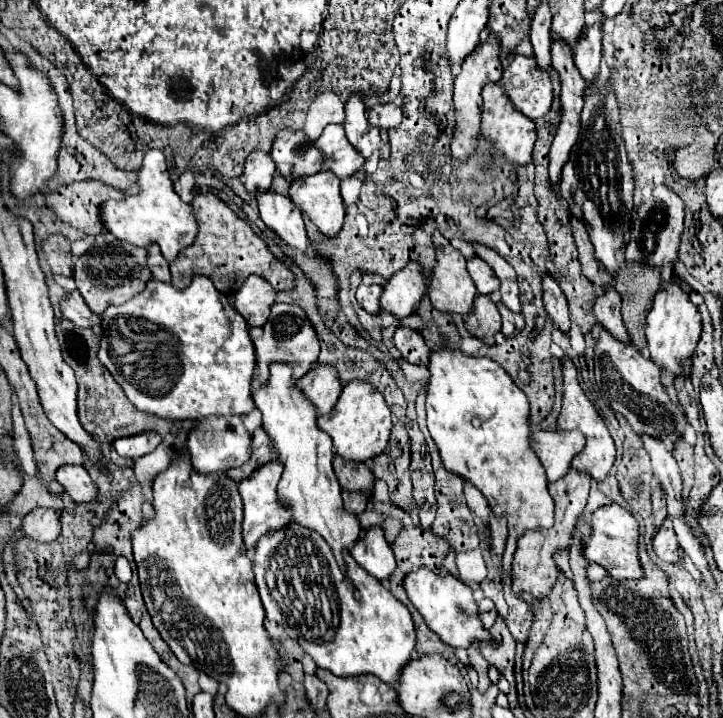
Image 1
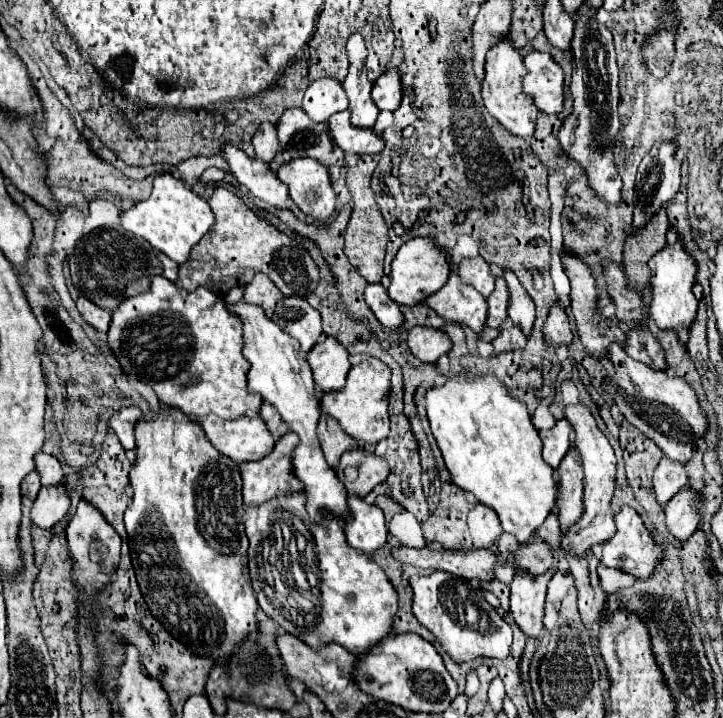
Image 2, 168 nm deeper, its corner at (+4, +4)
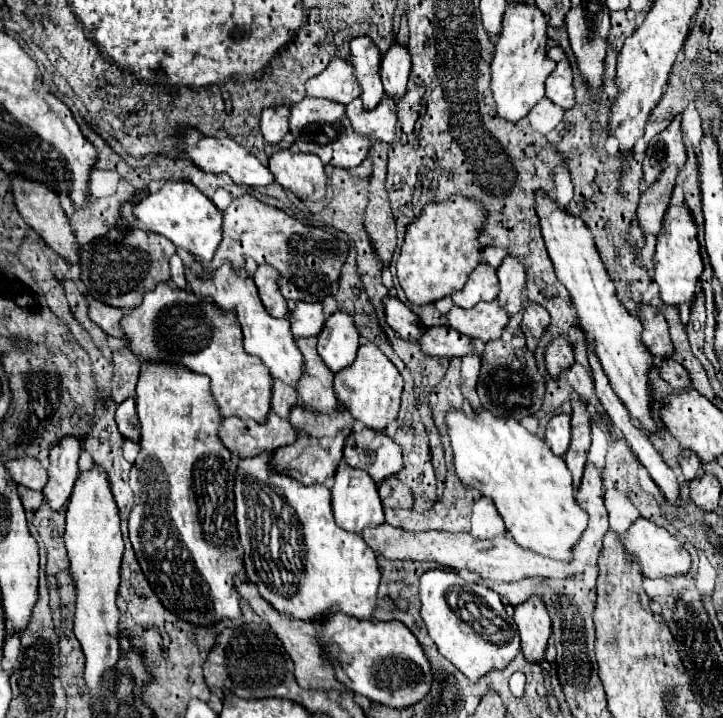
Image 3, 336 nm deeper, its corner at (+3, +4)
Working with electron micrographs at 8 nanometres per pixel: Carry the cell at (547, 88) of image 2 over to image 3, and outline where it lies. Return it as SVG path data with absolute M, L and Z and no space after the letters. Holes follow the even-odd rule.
M554 46L548 50L548 56L550 60L556 62L556 68L554 72L548 76L546 80L546 96L562 106L564 110L572 108L574 106L574 86L572 86L572 68L570 68L570 62L564 54L564 50L560 46Z

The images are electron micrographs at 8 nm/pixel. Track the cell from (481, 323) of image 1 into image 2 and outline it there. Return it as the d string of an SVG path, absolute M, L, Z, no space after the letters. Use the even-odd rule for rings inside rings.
M499 276L495 282L493 294L487 298L487 326L499 328L503 320L507 318L507 304L509 304L509 292L505 280Z

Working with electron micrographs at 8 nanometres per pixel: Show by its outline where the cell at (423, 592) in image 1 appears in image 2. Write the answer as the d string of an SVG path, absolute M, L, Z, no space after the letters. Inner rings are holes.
M431 572L429 576L411 576L409 580L415 596L413 596L413 614L415 618L429 630L435 634L435 638L441 642L441 646L447 650L449 656L453 656L453 660L457 662L467 662L473 660L475 656L491 656L491 658L505 658L509 654L511 648L511 628L509 624L495 612L493 606L489 606L479 592L475 592L475 588L471 586L469 580L465 578L457 578L457 576L449 576L445 572Z

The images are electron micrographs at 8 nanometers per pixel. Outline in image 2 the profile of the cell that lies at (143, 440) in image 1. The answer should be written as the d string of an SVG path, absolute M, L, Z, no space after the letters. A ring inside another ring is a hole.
M123 408L109 420L111 430L117 434L121 446L125 450L135 450L135 426L143 418L143 412L139 408Z

